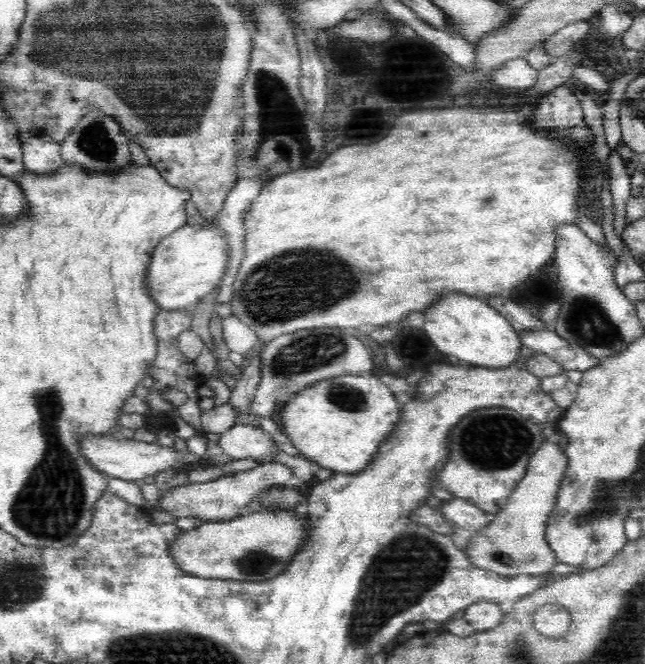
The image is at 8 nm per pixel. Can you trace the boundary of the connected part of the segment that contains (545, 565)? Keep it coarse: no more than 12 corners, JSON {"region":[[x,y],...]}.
{"region":[[546,439],[504,509],[473,532],[470,564],[548,573],[545,536],[568,468]]}

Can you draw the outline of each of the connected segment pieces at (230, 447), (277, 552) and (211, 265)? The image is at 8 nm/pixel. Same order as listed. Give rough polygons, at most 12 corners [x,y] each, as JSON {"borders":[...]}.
{"borders":[[[237,424],[217,440],[233,459],[270,462],[278,446],[260,426]],[[301,508],[182,530],[189,576],[274,578],[302,546]],[[186,223],[151,252],[157,308],[192,308],[225,276],[228,237]]]}

